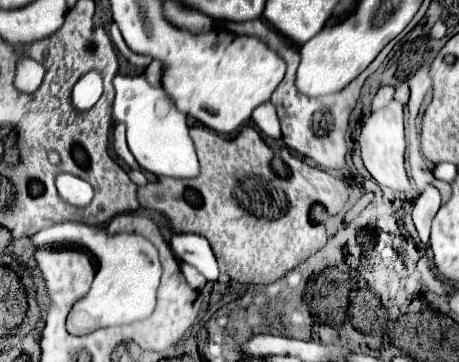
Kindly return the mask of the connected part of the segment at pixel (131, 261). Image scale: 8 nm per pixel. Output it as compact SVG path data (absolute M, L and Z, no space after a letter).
M58 223L48 229L38 231L32 237L34 247L44 245L62 245L62 243L76 243L86 247L98 259L98 275L90 291L72 307L68 315L68 331L72 335L88 335L96 329L128 325L134 321L148 319L156 307L156 289L160 281L160 261L156 247L136 233L118 233L108 235L106 229L88 227L84 223Z

